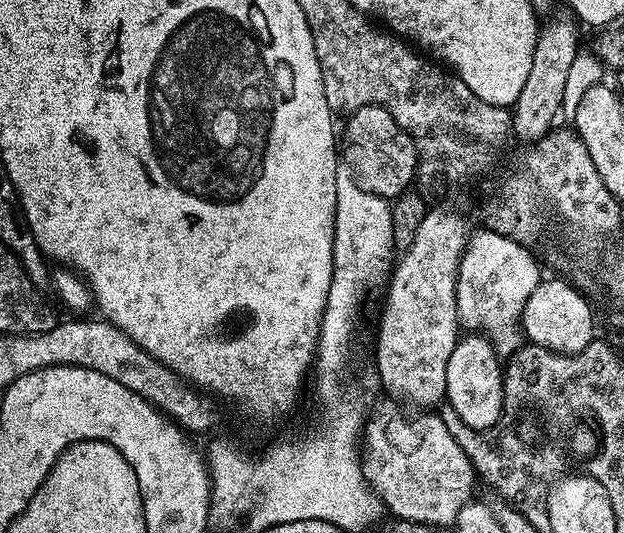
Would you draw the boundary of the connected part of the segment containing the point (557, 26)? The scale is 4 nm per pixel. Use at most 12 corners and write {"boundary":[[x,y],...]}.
{"boundary":[[552,19],[537,36],[512,134],[544,140],[562,114],[579,52],[578,24]]}

